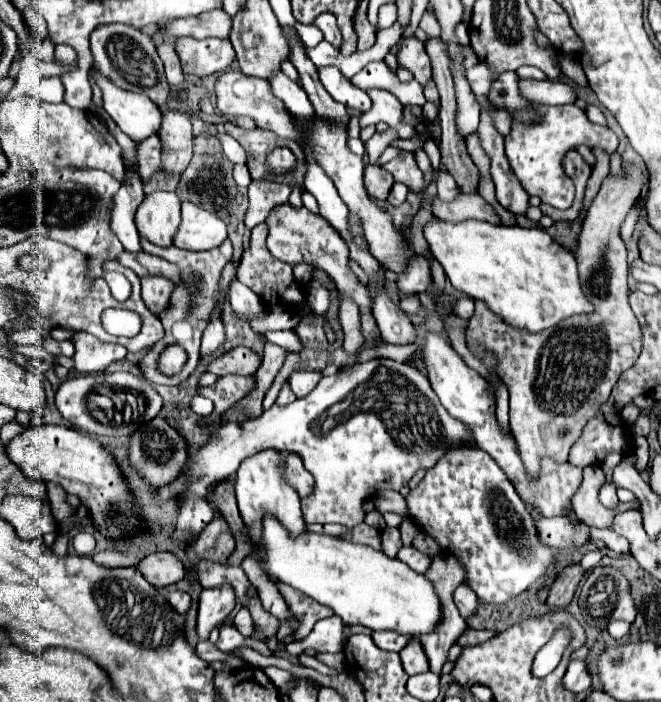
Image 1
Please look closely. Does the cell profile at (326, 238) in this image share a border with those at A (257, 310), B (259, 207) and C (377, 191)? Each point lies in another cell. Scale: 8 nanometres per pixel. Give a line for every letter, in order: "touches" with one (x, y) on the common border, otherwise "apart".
A: apart
B: touches (274, 208)
C: apart

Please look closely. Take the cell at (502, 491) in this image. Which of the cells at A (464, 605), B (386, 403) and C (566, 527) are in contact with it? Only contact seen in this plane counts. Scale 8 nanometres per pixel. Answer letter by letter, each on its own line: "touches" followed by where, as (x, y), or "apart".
A: touches (472, 591)
B: touches (447, 451)
C: touches (539, 537)

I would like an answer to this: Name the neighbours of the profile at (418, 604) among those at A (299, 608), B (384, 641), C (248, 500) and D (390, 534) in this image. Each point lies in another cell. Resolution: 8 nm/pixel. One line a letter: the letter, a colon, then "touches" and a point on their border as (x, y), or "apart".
A: touches (308, 596)
B: touches (393, 631)
C: touches (281, 524)
D: touches (388, 555)

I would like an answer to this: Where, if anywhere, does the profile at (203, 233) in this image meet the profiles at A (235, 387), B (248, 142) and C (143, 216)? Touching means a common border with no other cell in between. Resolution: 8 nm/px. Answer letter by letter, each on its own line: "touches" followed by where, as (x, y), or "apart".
A: apart
B: apart
C: touches (179, 223)

